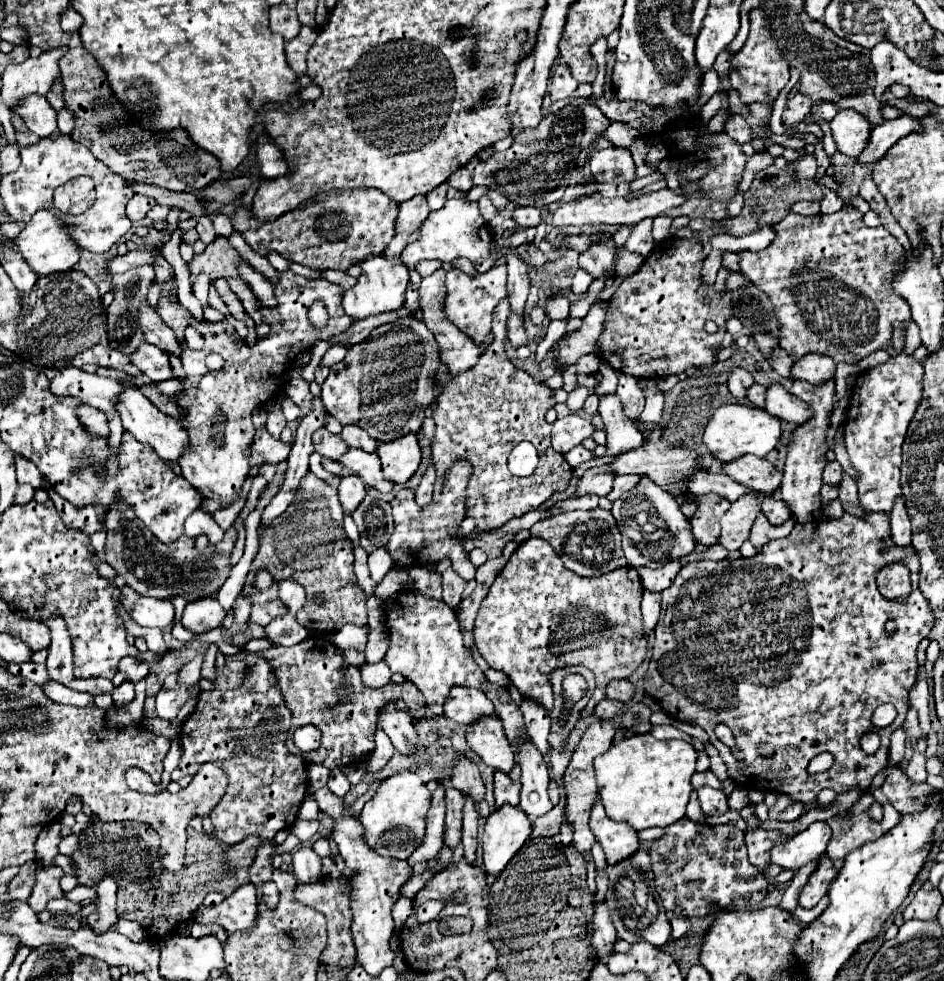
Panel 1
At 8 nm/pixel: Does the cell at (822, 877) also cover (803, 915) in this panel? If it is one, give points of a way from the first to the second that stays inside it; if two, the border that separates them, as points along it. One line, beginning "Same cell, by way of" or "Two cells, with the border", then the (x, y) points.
Two cells, with the border (798, 907), (810, 910), (811, 908), (814, 908), (826, 895), (828, 895)

